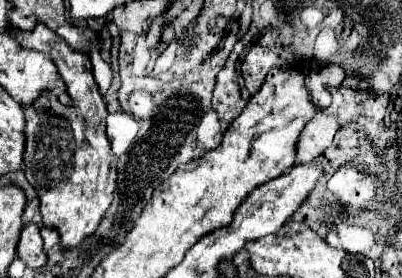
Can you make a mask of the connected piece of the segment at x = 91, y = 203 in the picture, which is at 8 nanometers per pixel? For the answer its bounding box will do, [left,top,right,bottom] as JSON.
[22,42,116,246]

